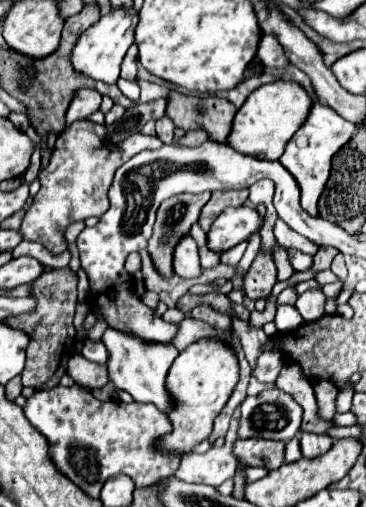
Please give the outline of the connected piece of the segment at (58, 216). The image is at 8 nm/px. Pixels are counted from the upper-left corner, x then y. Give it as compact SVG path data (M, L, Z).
M80 120L70 124L58 136L48 168L42 170L38 176L40 192L34 196L34 202L28 208L20 226L24 240L40 242L44 248L48 248L50 254L66 252L68 250L68 242L64 238L66 228L72 222L82 222L90 216L102 216L108 210L110 200L106 198L106 194L110 190L110 182L118 166L122 166L134 154L146 148L154 150L158 146L162 146L158 136L146 136L140 132L132 134L130 138L126 138L126 142L120 142L118 146L106 146L104 124L96 124L92 120Z

